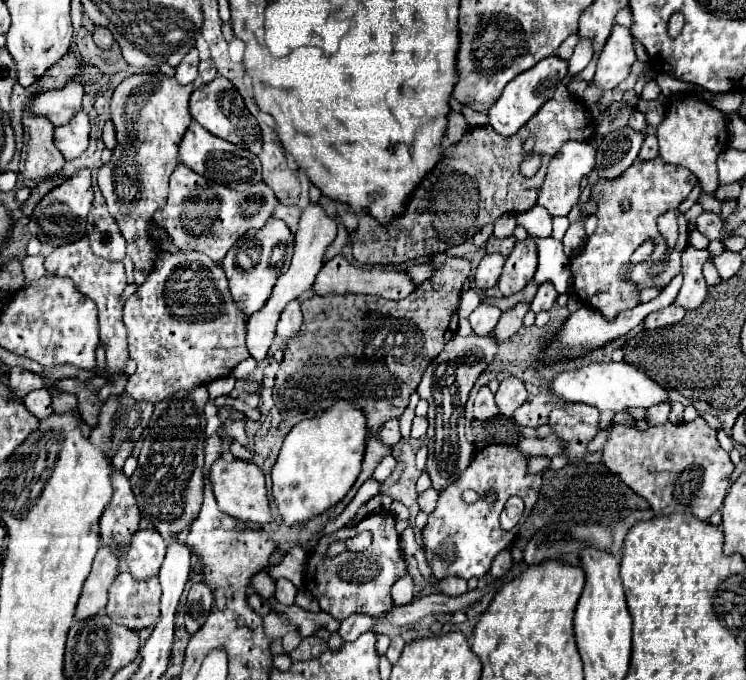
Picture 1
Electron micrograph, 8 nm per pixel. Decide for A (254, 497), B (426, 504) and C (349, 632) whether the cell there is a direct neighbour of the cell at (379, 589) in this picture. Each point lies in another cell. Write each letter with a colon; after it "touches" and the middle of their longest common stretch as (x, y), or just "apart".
A: apart
B: apart
C: touches (361, 614)

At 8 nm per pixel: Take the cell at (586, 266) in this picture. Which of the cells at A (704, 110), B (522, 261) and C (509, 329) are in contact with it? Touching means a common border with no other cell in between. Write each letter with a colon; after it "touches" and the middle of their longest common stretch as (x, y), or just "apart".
A: touches (679, 166)
B: apart
C: apart

